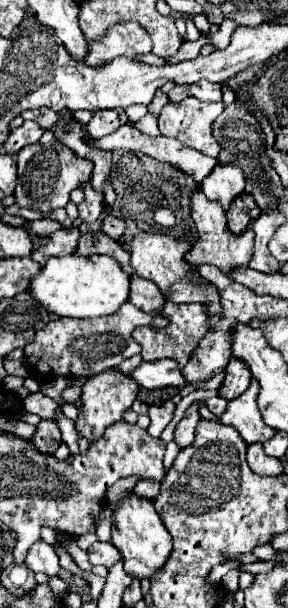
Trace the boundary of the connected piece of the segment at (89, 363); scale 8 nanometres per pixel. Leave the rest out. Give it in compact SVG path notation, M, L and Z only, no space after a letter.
M124 303L114 315L96 317L96 319L70 319L60 317L50 321L44 329L34 335L34 341L24 347L26 359L32 365L38 365L40 375L62 375L62 377L92 377L110 367L116 367L124 359L138 355L140 345L132 339L132 331L140 325L166 327L168 319L160 313L144 313L132 303Z

